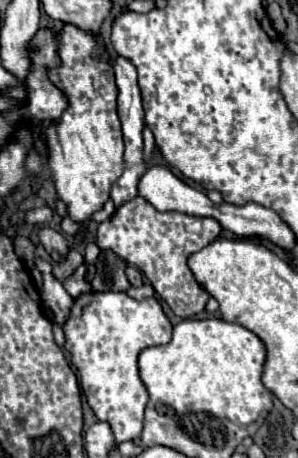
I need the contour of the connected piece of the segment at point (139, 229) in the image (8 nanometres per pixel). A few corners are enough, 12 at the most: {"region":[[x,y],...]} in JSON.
{"region":[[134,197],[98,227],[98,247],[136,265],[174,315],[210,299],[188,257],[220,223]]}

